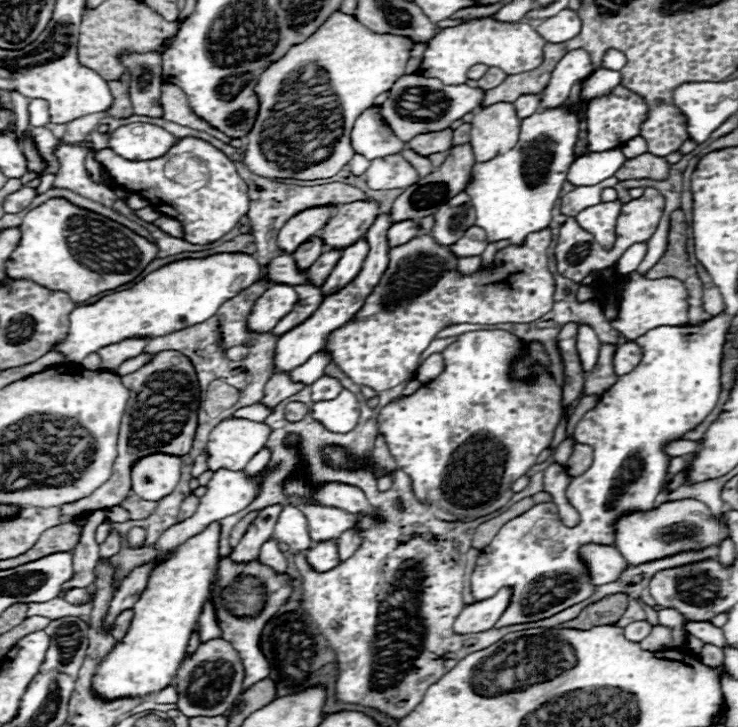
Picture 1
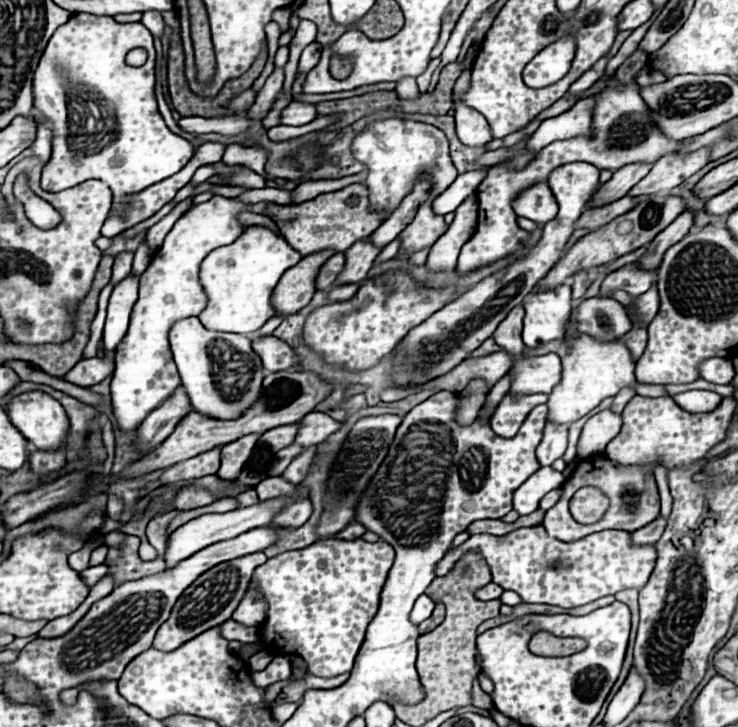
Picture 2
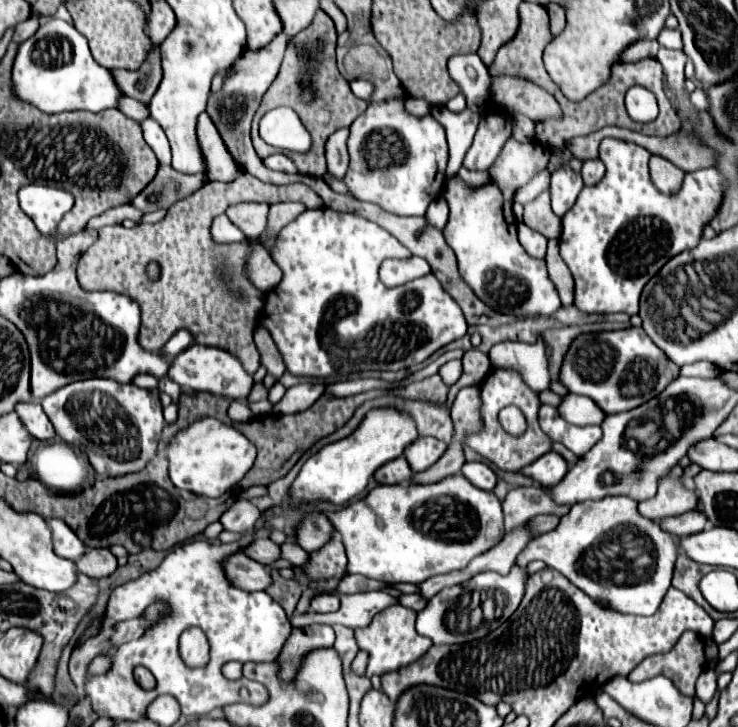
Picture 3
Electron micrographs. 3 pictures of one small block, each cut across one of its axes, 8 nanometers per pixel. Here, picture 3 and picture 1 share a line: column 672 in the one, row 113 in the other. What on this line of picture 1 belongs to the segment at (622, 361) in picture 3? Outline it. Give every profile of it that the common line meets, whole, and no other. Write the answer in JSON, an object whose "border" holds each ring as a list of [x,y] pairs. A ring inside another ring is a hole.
{"border":[[[368,108],[352,128],[352,148],[368,160],[398,154],[406,144],[398,140],[380,116],[380,108]]]}

